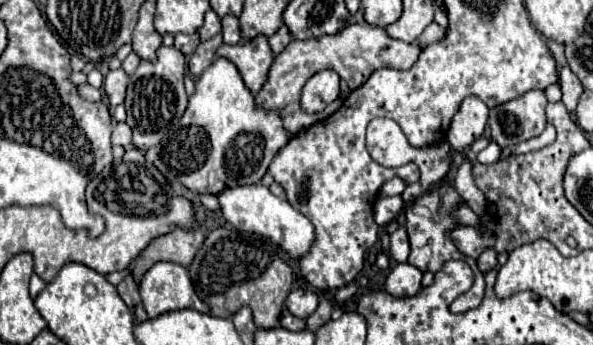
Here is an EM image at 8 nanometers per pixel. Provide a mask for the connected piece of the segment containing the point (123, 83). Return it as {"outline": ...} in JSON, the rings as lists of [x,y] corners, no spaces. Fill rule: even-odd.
{"outline":[[[123,69],[109,71],[105,81],[103,81],[103,93],[107,95],[107,101],[111,107],[117,107],[125,99],[125,89],[127,89],[127,73]]]}

